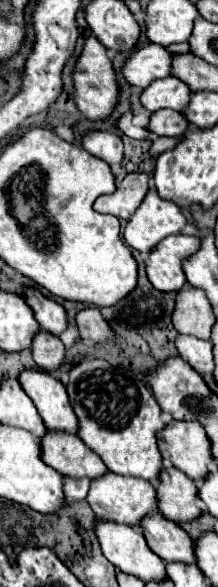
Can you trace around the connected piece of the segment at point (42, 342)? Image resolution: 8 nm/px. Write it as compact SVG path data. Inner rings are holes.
M36 332L32 338L32 358L42 370L52 370L58 368L66 358L64 358L64 344L60 342L58 336L50 332Z

